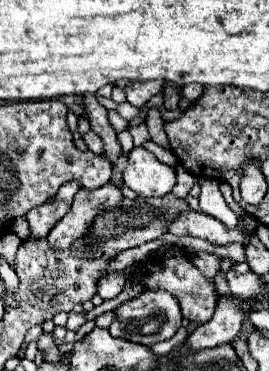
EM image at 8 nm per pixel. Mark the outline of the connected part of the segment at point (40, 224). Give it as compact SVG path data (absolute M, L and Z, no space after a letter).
M66 182L62 188L56 192L54 200L44 202L42 206L36 206L28 212L28 224L30 224L30 238L44 238L48 236L50 228L70 210L72 198L80 190L78 182Z

